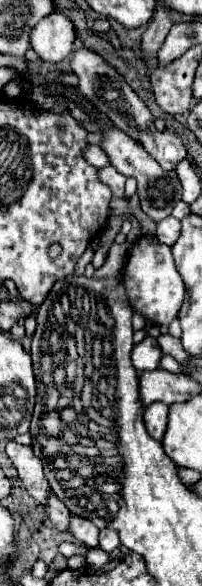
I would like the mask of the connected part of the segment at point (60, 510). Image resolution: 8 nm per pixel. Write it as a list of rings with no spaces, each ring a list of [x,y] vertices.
[[[50,493],[50,497],[48,497],[46,513],[48,513],[50,521],[56,525],[56,529],[60,529],[60,531],[68,531],[72,513],[66,509],[66,505],[62,505],[62,501],[60,501],[58,497],[54,497],[54,493]]]

